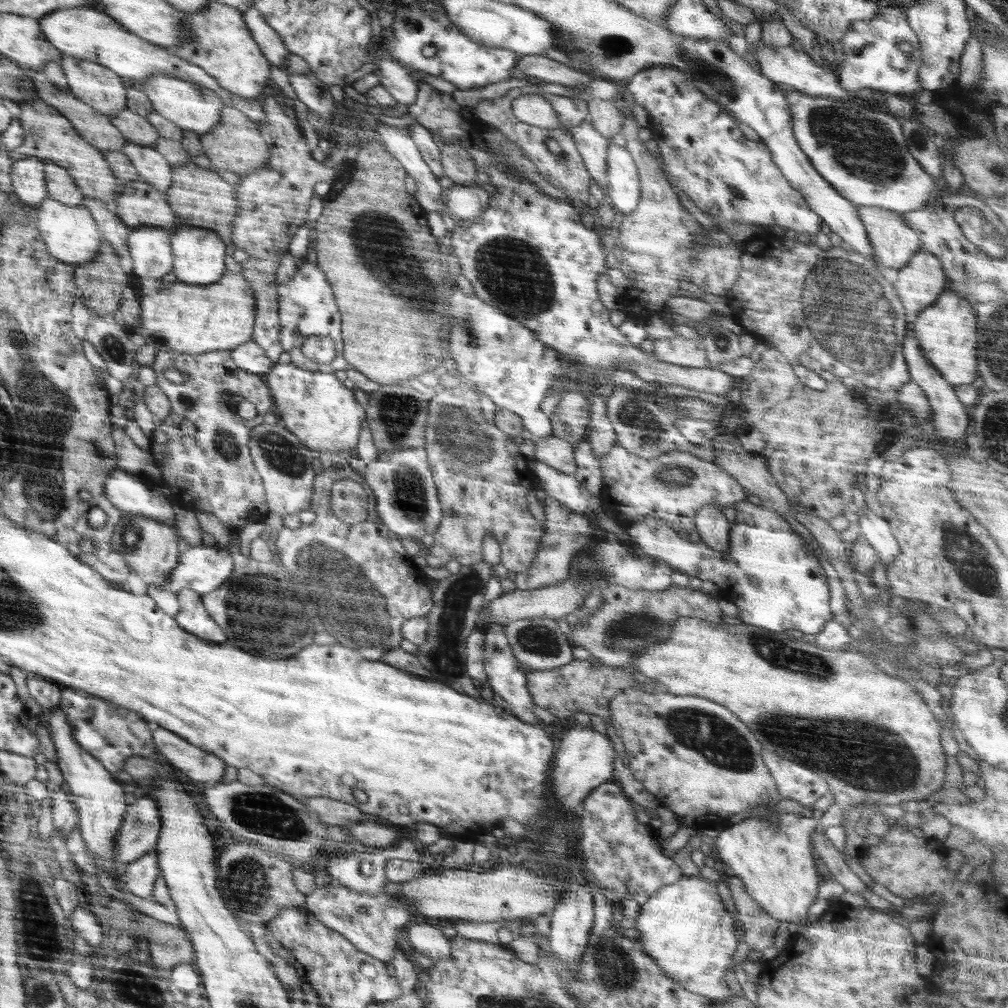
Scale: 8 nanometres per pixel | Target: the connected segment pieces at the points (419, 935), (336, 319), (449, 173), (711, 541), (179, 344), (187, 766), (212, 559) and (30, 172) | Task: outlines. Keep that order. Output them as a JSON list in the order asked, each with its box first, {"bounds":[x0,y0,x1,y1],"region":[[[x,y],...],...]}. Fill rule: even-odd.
[{"bounds":[406,922,450,963],"region":[[[413,922],[406,929],[412,948],[424,953],[434,963],[450,957],[450,939],[435,922]]]},{"bounds":[274,261,351,373],"region":[[[304,261],[302,268],[296,269],[291,280],[288,282],[274,281],[276,284],[276,294],[278,294],[278,319],[280,325],[280,344],[282,348],[288,352],[290,362],[304,370],[316,372],[325,370],[328,373],[335,373],[338,370],[348,370],[351,368],[350,364],[344,360],[342,356],[343,344],[341,335],[341,316],[339,308],[336,308],[336,300],[334,300],[334,293],[332,288],[326,280],[326,274],[320,270],[320,267],[314,262]],[[308,336],[329,336],[334,339],[336,343],[336,356],[332,362],[322,366],[316,361],[311,361],[304,357],[300,346],[304,344],[304,340]]]},{"bounds":[440,142,478,185],"region":[[[445,142],[440,151],[443,172],[447,178],[455,185],[475,185],[478,171],[472,155],[466,149]]]},{"bounds":[695,504,732,555],"region":[[[712,504],[702,506],[696,514],[695,529],[698,531],[702,543],[713,552],[726,555],[730,549],[730,534],[732,526],[729,525],[725,515]]]},{"bounds":[134,270,256,354],"region":[[[227,270],[222,274],[222,278],[220,278],[218,282],[214,282],[214,284],[192,285],[176,281],[172,284],[166,284],[166,286],[161,285],[158,292],[157,290],[150,290],[150,292],[146,292],[144,296],[140,298],[140,312],[141,318],[138,320],[134,332],[141,334],[145,340],[144,344],[154,347],[157,351],[176,351],[182,354],[202,354],[210,352],[210,350],[231,351],[234,350],[234,348],[238,348],[241,344],[244,344],[244,342],[253,340],[254,320],[256,317],[256,297],[254,297],[254,291],[250,289],[248,281],[246,281],[246,278],[244,278],[241,273],[232,273]]]},{"bounds":[152,727,225,782],"region":[[[158,727],[152,734],[160,758],[196,782],[222,782],[225,762],[218,756],[186,742],[170,730]]]},{"bounds":[160,544,233,596],"region":[[[217,544],[190,547],[182,550],[169,582],[160,589],[176,592],[176,595],[180,590],[194,590],[202,596],[218,590],[233,568],[232,556]]]},{"bounds":[12,158,49,209],"region":[[[22,158],[12,164],[12,186],[17,198],[30,209],[49,198],[44,162],[38,158]]]}]

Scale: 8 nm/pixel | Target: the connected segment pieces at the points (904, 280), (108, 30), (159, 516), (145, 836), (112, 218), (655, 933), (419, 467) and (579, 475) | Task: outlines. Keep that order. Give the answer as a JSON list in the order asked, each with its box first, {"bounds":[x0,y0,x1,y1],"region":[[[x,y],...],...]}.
[{"bounds":[894,250,948,316],"region":[[[920,250],[898,271],[898,279],[894,282],[894,290],[906,312],[916,316],[918,312],[932,306],[936,299],[948,286],[948,278],[942,264],[934,254]]]},{"bounds":[37,6,266,123],"region":[[[82,6],[82,8],[54,10],[53,13],[46,14],[46,17],[38,18],[37,21],[48,42],[57,47],[63,55],[100,63],[101,66],[108,67],[115,74],[122,75],[122,78],[127,78],[131,85],[139,86],[142,82],[154,78],[156,74],[170,74],[174,78],[196,83],[216,92],[222,98],[225,107],[240,109],[240,112],[243,112],[255,123],[266,120],[266,113],[264,113],[260,102],[248,101],[232,94],[222,88],[216,78],[205,72],[200,66],[195,66],[192,62],[175,56],[166,47],[154,45],[139,38],[138,35],[125,30],[125,27],[117,19],[103,13],[98,8],[92,9]]]},{"bounds":[105,469,177,532],"region":[[[116,469],[113,474],[106,478],[105,494],[110,502],[125,514],[141,515],[144,518],[149,518],[149,520],[165,523],[176,529],[177,532],[174,504],[166,499],[164,492],[152,481],[142,480],[126,471]]]},{"bounds":[114,793,162,868],"region":[[[139,793],[136,797],[131,796],[129,802],[125,822],[114,840],[117,843],[114,859],[122,868],[152,851],[162,828],[156,799]]]},{"bounds":[84,196,132,256],"region":[[[84,196],[84,206],[93,214],[93,218],[97,221],[104,240],[114,250],[118,250],[118,254],[126,256],[129,250],[126,242],[128,242],[128,236],[130,236],[132,228],[124,224],[120,217],[111,208],[106,207],[102,200]]]},{"bounds":[633,875,738,1005],"region":[[[686,875],[674,884],[663,886],[648,898],[645,905],[641,906],[633,928],[637,928],[640,932],[638,941],[642,943],[642,951],[658,963],[658,967],[664,971],[664,974],[680,980],[680,984],[686,986],[688,991],[707,996],[713,1005],[715,1002],[731,998],[732,994],[728,990],[725,975],[733,961],[738,941],[735,935],[734,920],[731,913],[724,907],[716,885],[700,875]]]},{"bounds":[365,447,443,541],"region":[[[425,447],[379,452],[378,460],[367,465],[365,479],[377,500],[378,518],[387,530],[418,541],[426,534],[436,533],[443,511]]]},{"bounds":[574,438,602,496],"region":[[[586,438],[575,445],[574,460],[576,463],[574,478],[577,478],[578,482],[581,482],[590,493],[600,496],[602,493],[602,476],[599,461],[594,458],[592,446]]]}]

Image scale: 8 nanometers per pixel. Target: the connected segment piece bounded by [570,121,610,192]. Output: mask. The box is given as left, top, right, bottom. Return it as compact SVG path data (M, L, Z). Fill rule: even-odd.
M590 121L574 126L570 132L591 178L601 190L608 192L606 152L608 152L609 140L602 136Z

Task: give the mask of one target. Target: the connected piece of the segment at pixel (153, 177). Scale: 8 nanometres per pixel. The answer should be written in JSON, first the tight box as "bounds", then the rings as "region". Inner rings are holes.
{"bounds":[122,143,173,193],"region":[[[140,143],[125,145],[122,152],[139,173],[139,181],[151,184],[156,190],[166,193],[173,181],[172,165],[154,146],[142,146]]]}

